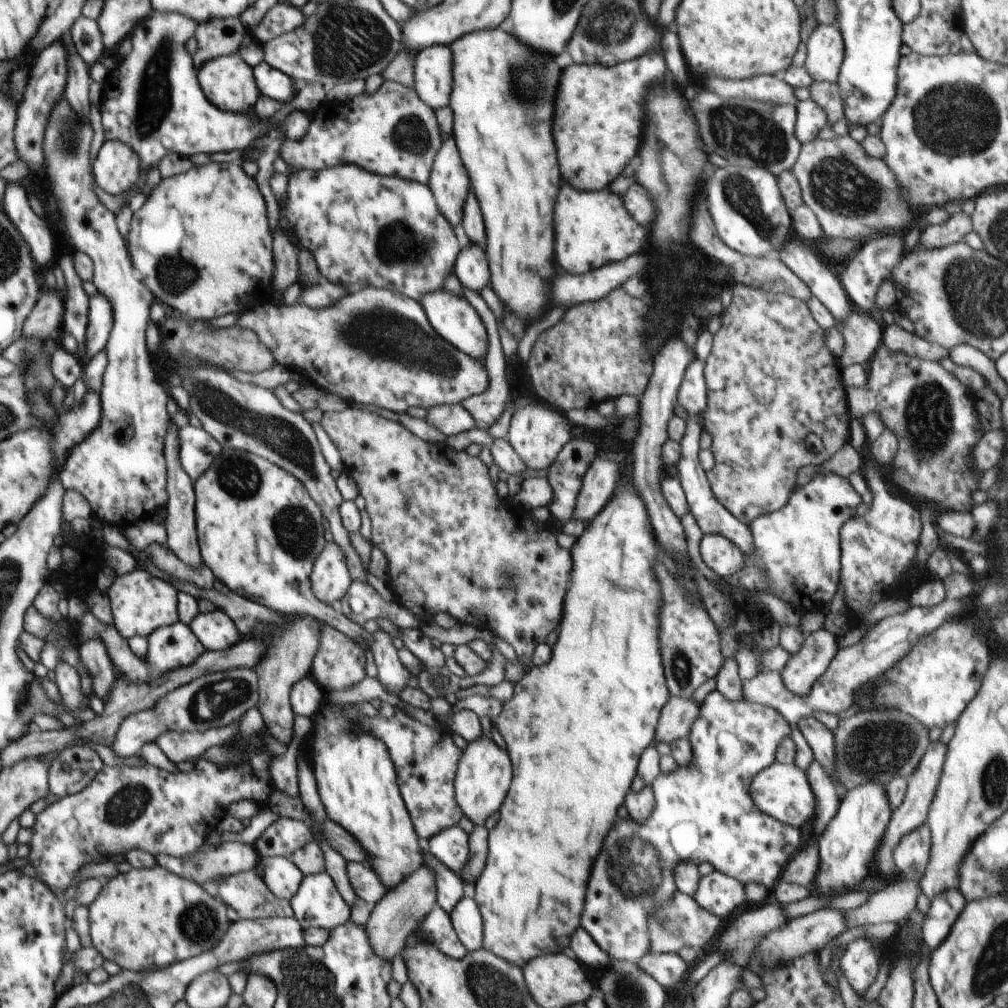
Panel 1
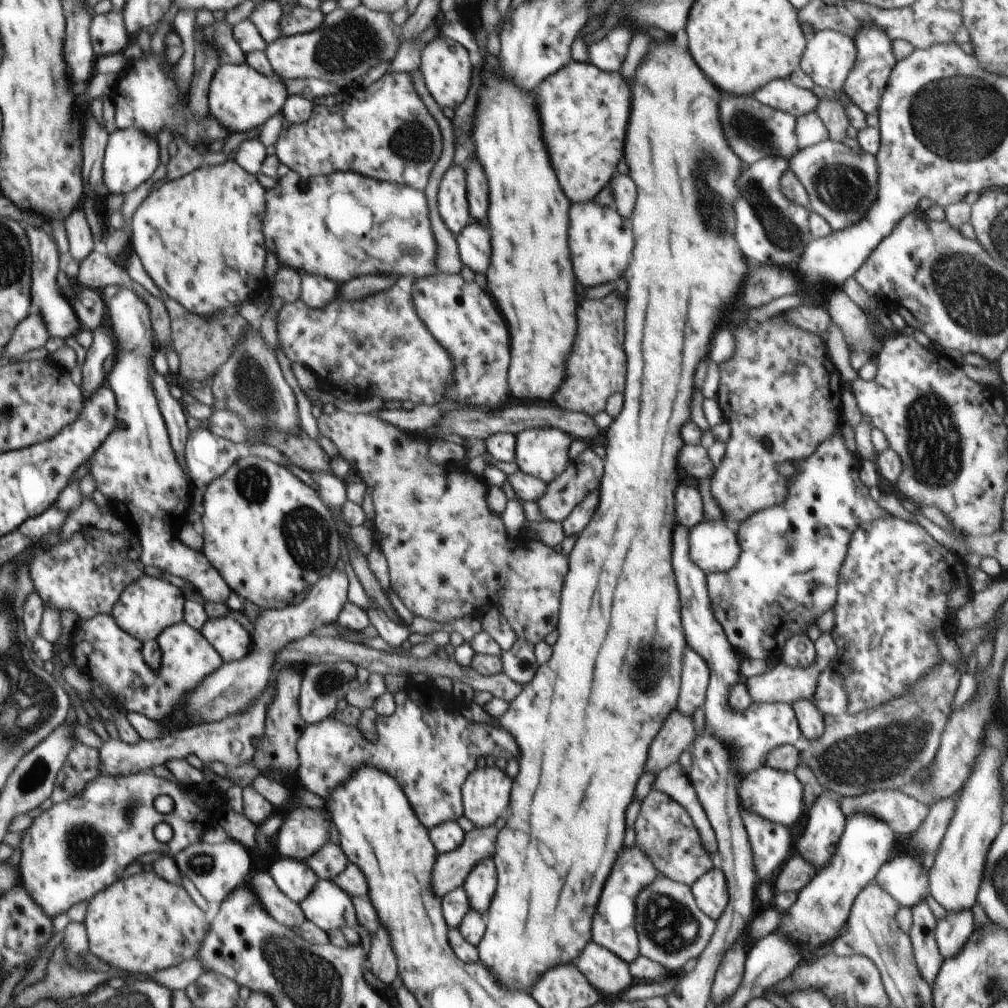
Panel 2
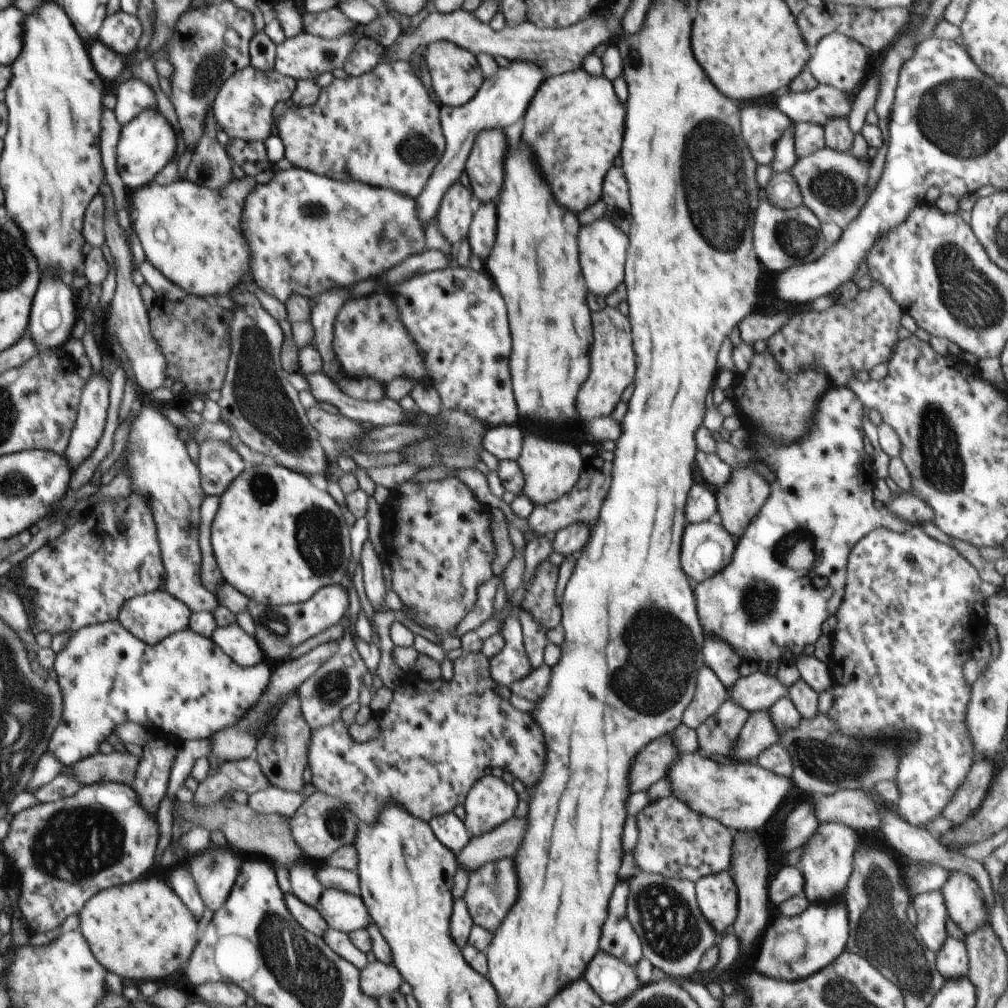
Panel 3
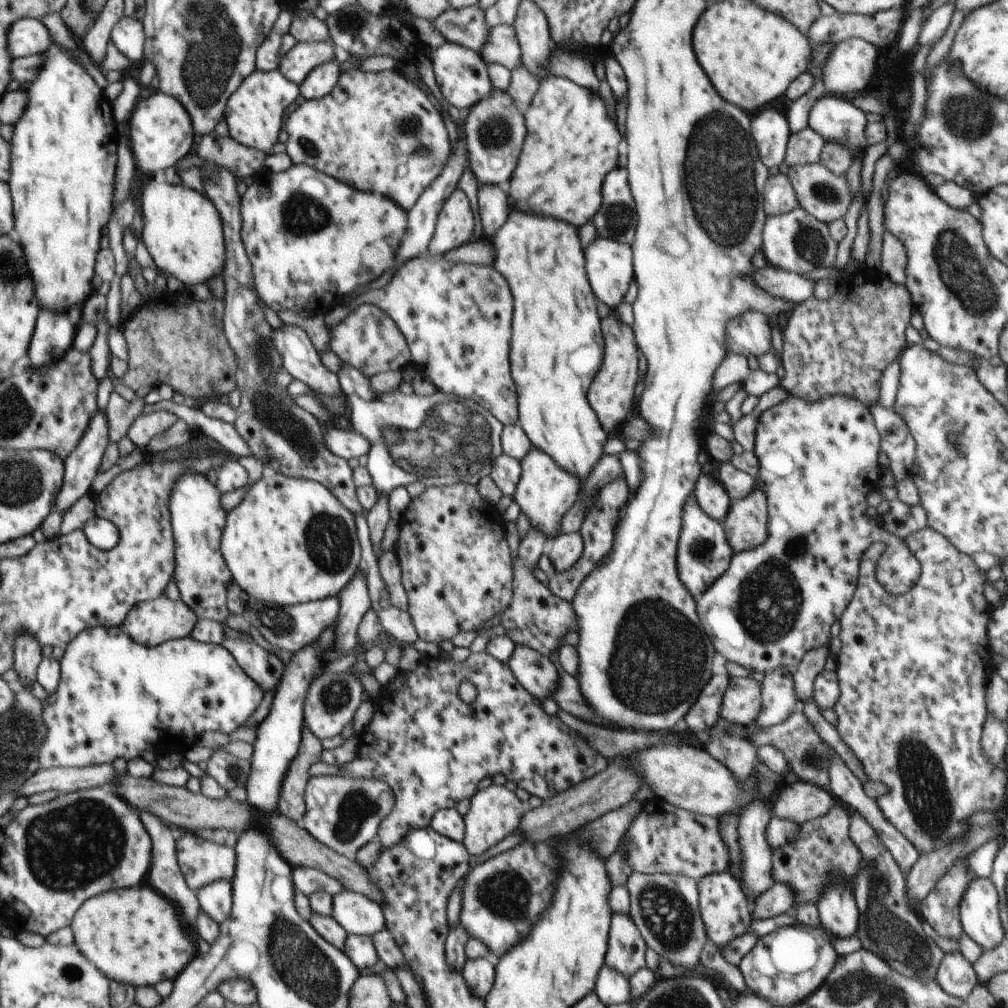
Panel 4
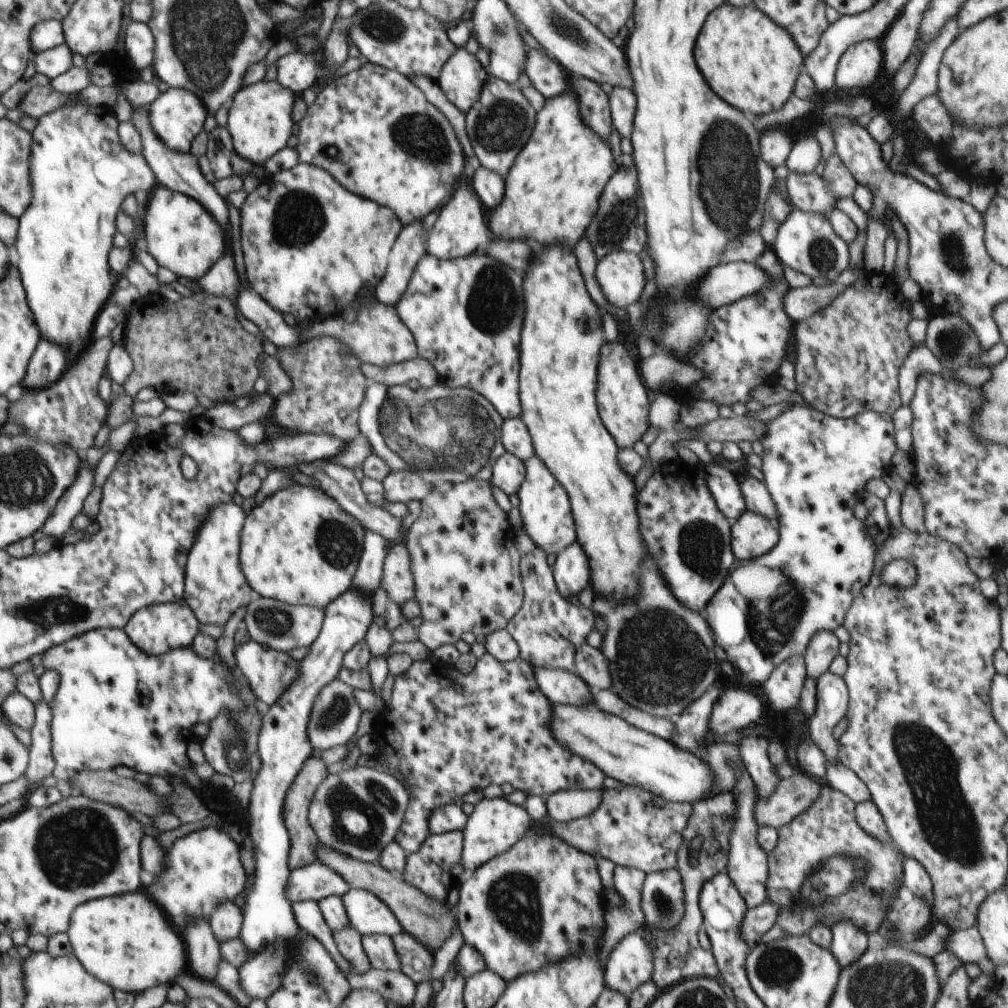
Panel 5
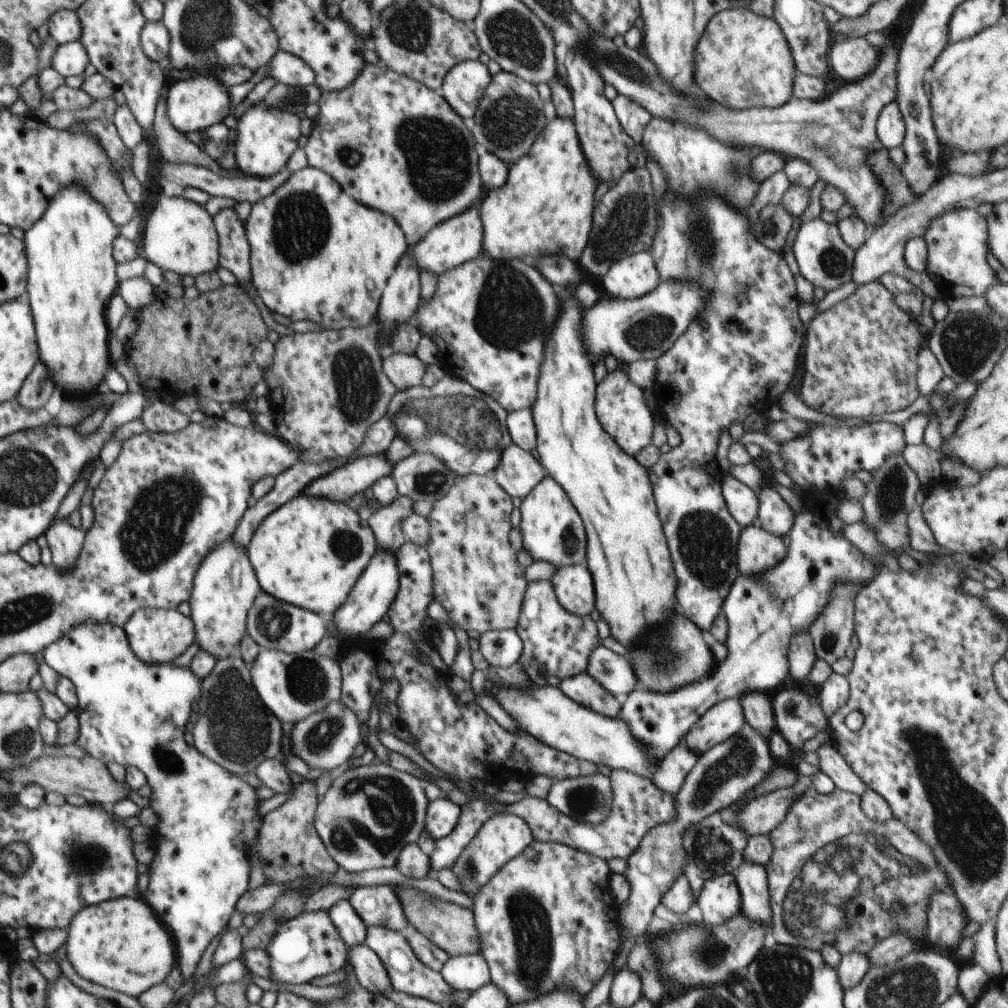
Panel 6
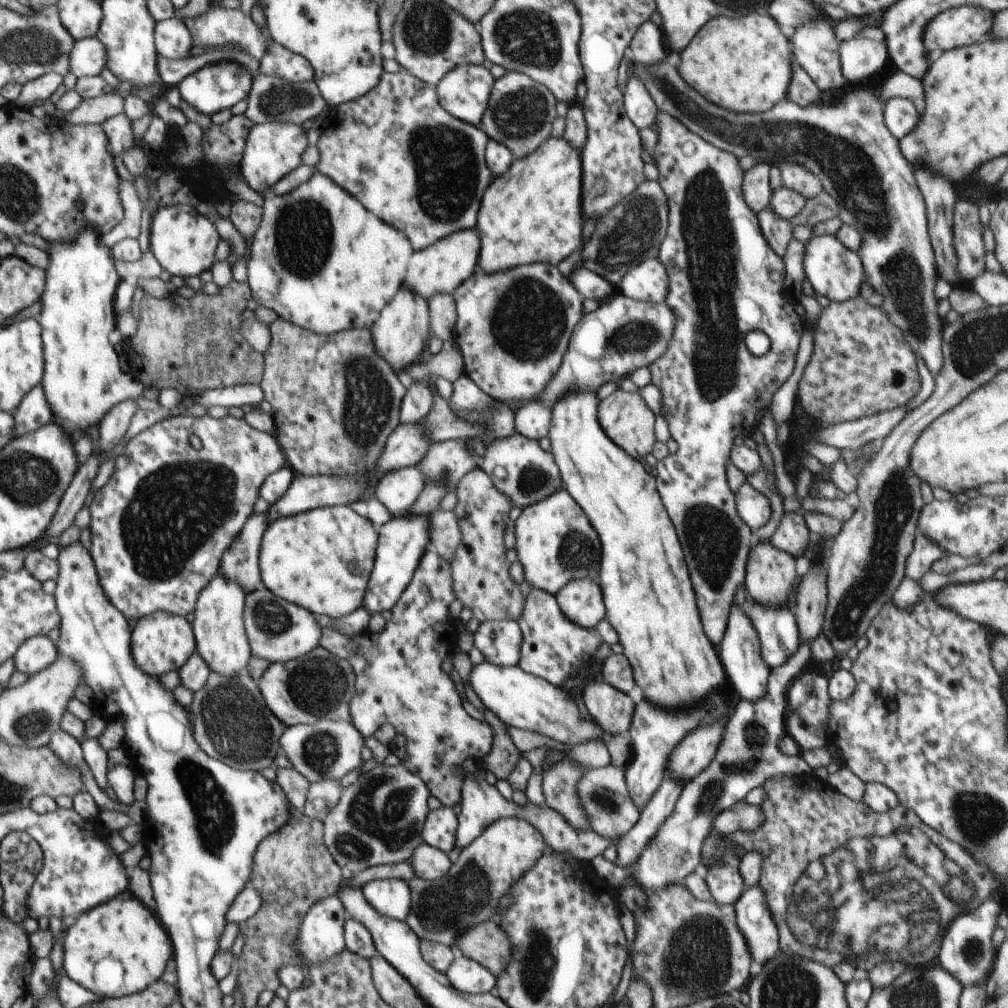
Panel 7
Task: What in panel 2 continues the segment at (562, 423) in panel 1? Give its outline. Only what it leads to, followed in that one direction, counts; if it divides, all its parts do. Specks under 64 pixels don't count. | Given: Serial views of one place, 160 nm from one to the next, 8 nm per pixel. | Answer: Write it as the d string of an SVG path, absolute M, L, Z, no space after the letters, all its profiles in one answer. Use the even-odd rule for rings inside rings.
M526 429L516 437L515 461L524 474L539 478L548 484L560 476L570 464L568 449L573 438L557 429Z

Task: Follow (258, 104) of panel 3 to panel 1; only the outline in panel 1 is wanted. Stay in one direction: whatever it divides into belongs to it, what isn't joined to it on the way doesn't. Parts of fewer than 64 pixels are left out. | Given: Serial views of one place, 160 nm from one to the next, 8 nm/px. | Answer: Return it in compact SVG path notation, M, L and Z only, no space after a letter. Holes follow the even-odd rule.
M238 52L206 61L197 74L204 96L219 109L231 113L252 112L256 100L262 95L255 81L253 68L240 57Z

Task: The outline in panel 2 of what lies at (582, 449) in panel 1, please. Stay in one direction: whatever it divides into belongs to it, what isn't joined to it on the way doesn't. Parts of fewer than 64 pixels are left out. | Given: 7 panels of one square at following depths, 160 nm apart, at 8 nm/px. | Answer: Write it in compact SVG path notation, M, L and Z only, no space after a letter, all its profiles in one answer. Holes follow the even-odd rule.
M592 449L586 450L575 460L570 461L566 470L557 476L546 487L546 492L536 500L542 516L547 521L561 523L571 515L571 512L578 506L594 489L599 488L602 480L602 468L604 461L594 453Z

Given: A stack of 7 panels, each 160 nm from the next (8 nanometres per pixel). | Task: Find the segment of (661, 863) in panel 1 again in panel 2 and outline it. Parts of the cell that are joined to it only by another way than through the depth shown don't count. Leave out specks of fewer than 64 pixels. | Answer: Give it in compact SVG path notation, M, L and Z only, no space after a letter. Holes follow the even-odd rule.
M676 526L674 532L674 574L680 592L681 621L688 646L696 651L708 665L710 671L707 697L704 705L706 717L705 734L719 738L731 752L731 759L737 766L738 782L765 764L766 755L777 746L793 745L800 738L801 730L793 706L790 703L752 703L743 713L735 713L729 707L729 692L741 678L740 656L725 635L722 625L711 609L707 591L707 574L690 560L688 529ZM742 804L739 811L752 847L758 881L764 882L786 862L790 852L790 828L771 823ZM637 847L624 848L614 864L610 880L604 886L598 914L594 918L592 940L612 951L624 962L631 963L640 955L639 940L635 931L635 898L642 887L649 885L659 872L651 860Z

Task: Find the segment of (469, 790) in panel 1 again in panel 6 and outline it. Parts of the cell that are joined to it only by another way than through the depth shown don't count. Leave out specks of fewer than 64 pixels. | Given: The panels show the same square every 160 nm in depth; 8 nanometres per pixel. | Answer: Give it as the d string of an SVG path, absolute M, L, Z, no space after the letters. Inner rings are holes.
M502 813L487 820L476 836L455 860L451 870L458 878L461 891L471 898L481 889L507 862L520 856L534 840L529 824L519 816Z

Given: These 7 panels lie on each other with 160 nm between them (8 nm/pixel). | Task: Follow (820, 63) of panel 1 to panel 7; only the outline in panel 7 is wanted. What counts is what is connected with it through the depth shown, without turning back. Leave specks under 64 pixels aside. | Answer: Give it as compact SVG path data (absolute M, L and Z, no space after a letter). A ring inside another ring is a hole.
M856 38L839 43L841 69L848 82L860 84L882 72L890 61L890 47L885 39Z

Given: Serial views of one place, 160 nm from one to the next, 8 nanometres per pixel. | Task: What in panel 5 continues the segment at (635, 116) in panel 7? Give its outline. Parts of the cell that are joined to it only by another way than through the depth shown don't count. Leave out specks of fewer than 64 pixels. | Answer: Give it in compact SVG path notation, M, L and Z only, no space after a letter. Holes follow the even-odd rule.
M614 87L609 96L609 103L613 127L618 130L621 137L630 138L636 114L635 92L626 87Z

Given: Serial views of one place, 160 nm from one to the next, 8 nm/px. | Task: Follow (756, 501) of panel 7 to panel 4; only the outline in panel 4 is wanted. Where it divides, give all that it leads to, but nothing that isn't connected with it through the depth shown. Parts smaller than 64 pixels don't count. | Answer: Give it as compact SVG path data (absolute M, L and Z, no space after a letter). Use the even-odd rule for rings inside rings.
M700 473L693 493L696 495L700 508L708 516L723 522L730 510L731 498L724 485L711 475Z

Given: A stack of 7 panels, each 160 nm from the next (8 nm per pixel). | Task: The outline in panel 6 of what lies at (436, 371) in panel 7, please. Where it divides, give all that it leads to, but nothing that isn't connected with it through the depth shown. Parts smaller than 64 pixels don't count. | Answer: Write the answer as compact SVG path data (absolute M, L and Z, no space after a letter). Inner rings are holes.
M392 353L383 360L384 372L398 391L422 386L427 367L415 354Z

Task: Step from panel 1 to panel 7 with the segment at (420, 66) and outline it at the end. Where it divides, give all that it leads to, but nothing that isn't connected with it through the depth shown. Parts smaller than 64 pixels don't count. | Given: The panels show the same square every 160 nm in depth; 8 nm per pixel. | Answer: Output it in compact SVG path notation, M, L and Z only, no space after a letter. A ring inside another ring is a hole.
M458 65L436 85L442 108L458 120L479 127L490 100L494 77L483 65Z

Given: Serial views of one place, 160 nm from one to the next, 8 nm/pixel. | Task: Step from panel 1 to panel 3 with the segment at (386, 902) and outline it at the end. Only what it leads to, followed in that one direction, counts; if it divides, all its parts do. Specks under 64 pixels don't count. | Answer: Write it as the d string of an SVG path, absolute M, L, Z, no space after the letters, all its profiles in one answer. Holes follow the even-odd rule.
M512 817L493 831L471 837L470 842L456 855L459 866L465 866L469 874L483 864L514 856L518 846L524 842L528 820ZM377 960L361 970L359 981L362 992L378 1000L392 991L398 991L403 978L394 964L385 965Z

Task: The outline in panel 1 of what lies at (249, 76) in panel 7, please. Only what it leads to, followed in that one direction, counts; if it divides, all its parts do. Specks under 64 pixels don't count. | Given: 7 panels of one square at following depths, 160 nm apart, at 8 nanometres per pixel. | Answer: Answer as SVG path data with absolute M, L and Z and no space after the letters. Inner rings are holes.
M106 139L92 166L95 183L108 194L121 195L141 178L141 160L128 143Z

